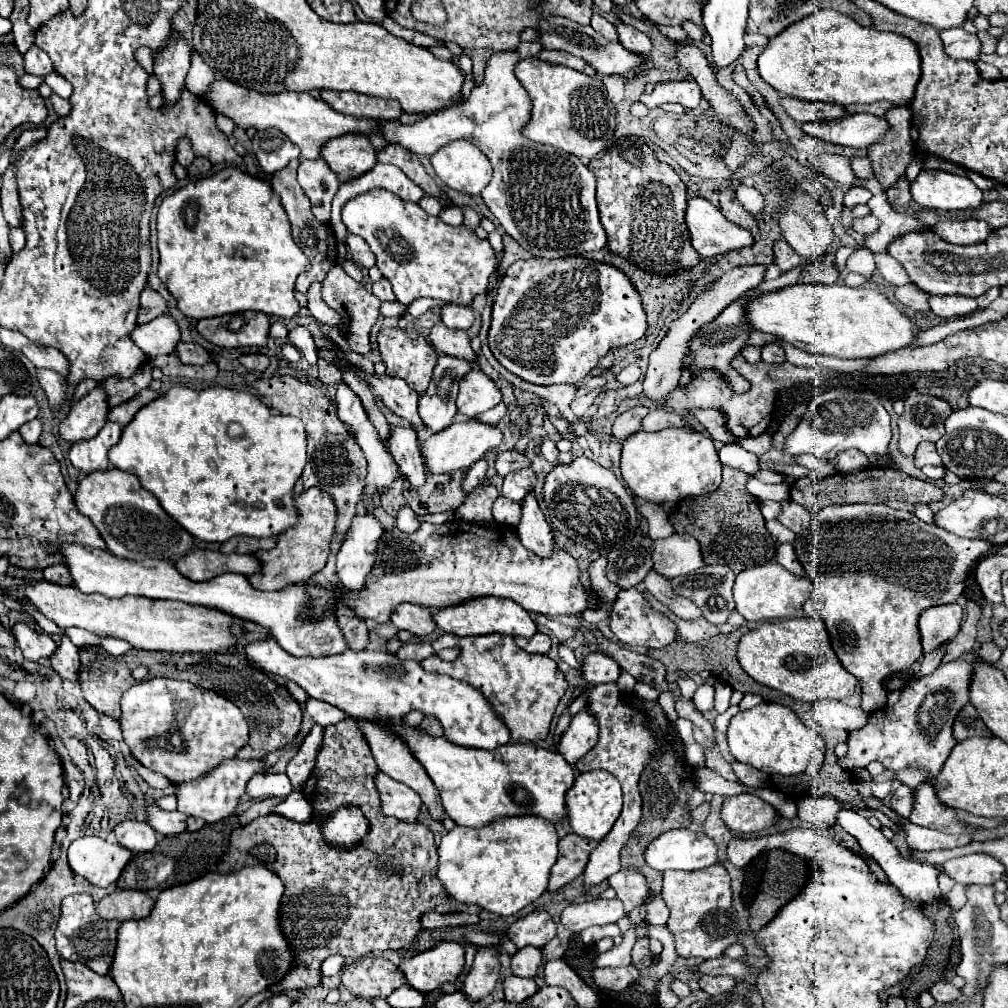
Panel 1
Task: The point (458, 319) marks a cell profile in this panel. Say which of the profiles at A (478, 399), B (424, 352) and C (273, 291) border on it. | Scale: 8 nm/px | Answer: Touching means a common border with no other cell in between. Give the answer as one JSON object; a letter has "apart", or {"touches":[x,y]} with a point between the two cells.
{"A":"apart","B":"apart","C":"apart"}

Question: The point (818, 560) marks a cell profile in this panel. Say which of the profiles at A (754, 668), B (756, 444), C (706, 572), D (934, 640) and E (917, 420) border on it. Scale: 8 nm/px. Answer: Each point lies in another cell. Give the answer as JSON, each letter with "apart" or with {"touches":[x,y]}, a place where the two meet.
{"A":{"touches":[831,645]},"B":"apart","C":"apart","D":{"touches":[919,618]},"E":"apart"}

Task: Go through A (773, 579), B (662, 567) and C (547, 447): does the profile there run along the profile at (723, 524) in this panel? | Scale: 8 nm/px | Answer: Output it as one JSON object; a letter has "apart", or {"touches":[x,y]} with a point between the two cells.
{"A":{"touches":[755,566]},"B":{"touches":[697,541]},"C":"apart"}

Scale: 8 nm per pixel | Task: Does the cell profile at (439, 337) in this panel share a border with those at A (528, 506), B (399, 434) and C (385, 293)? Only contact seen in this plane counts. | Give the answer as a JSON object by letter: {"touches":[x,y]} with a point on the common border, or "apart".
{"A":"apart","B":"apart","C":"apart"}

